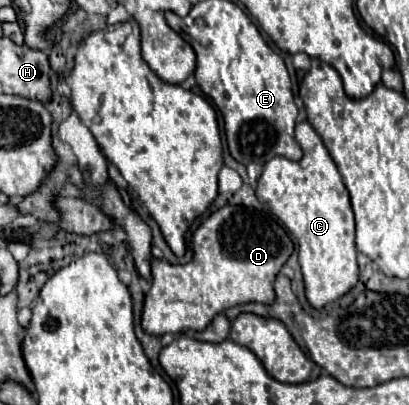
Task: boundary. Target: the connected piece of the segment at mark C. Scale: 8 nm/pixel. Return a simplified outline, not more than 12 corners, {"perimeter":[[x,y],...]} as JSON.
{"perimeter":[[319,134],[255,194],[297,238],[319,310],[359,282],[349,192]]}

